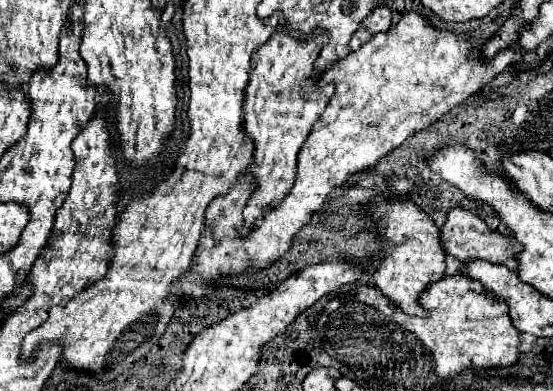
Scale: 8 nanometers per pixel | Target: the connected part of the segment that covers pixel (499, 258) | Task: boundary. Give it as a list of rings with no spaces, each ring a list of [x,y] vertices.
[[[455,207],[449,211],[447,221],[441,229],[441,241],[445,245],[445,251],[459,259],[459,261],[475,261],[475,259],[487,259],[489,263],[505,263],[507,259],[513,259],[519,255],[523,247],[515,243],[509,235],[501,235],[499,231],[491,231],[483,219],[473,215],[471,211],[465,211],[461,207]]]

